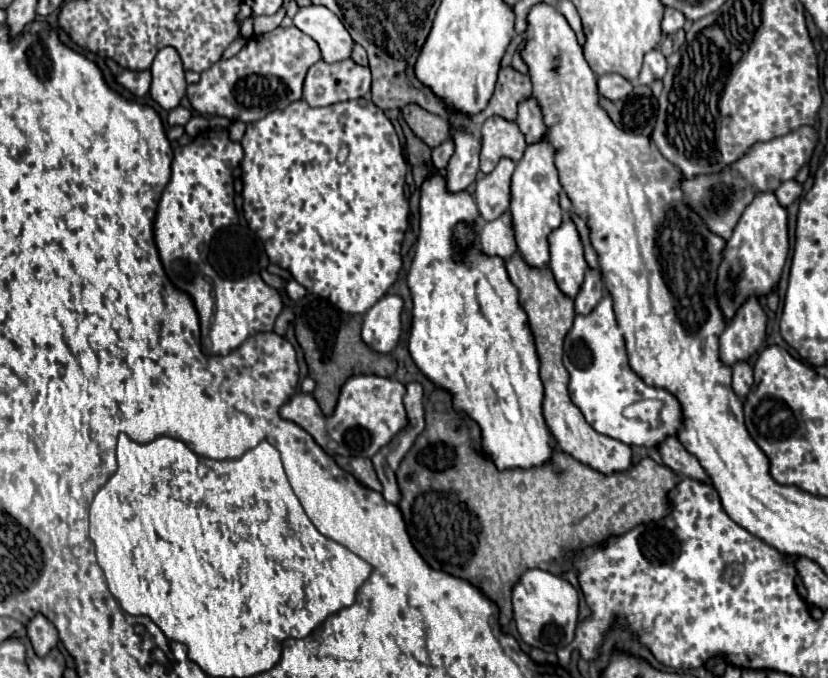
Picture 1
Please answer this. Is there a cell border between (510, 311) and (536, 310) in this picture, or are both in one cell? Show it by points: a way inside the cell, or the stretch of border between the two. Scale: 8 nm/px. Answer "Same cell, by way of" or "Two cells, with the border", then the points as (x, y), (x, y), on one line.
Two cells, with the border (506, 261), (505, 268), (507, 269), (507, 274), (518, 290), (519, 304), (528, 316), (540, 365)

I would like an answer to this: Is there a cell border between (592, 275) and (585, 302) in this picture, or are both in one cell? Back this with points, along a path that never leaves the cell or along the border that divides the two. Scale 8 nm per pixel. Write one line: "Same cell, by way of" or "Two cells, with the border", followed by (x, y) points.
Same cell, by way of (587, 289)

